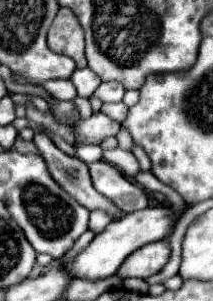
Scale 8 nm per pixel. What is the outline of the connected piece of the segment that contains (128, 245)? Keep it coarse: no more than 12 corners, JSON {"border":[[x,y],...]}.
{"border":[[169,207],[111,221],[63,269],[71,279],[117,273],[175,225]]}

